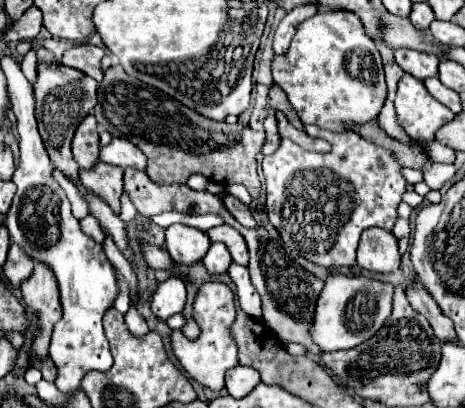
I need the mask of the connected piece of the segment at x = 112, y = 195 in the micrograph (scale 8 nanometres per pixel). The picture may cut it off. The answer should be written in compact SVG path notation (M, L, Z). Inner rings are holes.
M96 162L96 168L80 170L80 182L90 190L96 192L102 200L106 200L116 214L120 214L120 196L122 196L122 168L112 164Z

